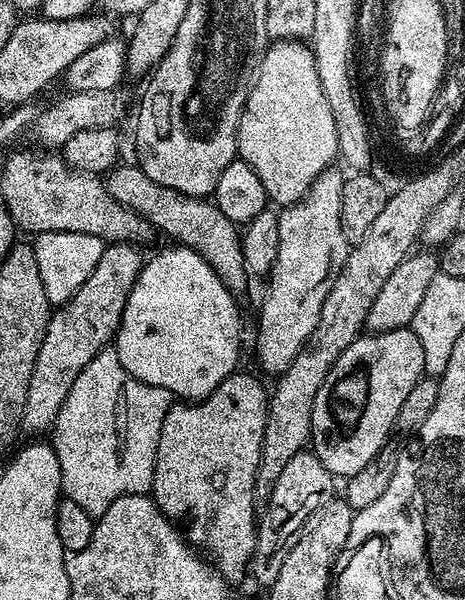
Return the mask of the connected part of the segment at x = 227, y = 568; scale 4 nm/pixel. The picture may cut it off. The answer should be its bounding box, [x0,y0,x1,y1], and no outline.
[150,370,269,582]

